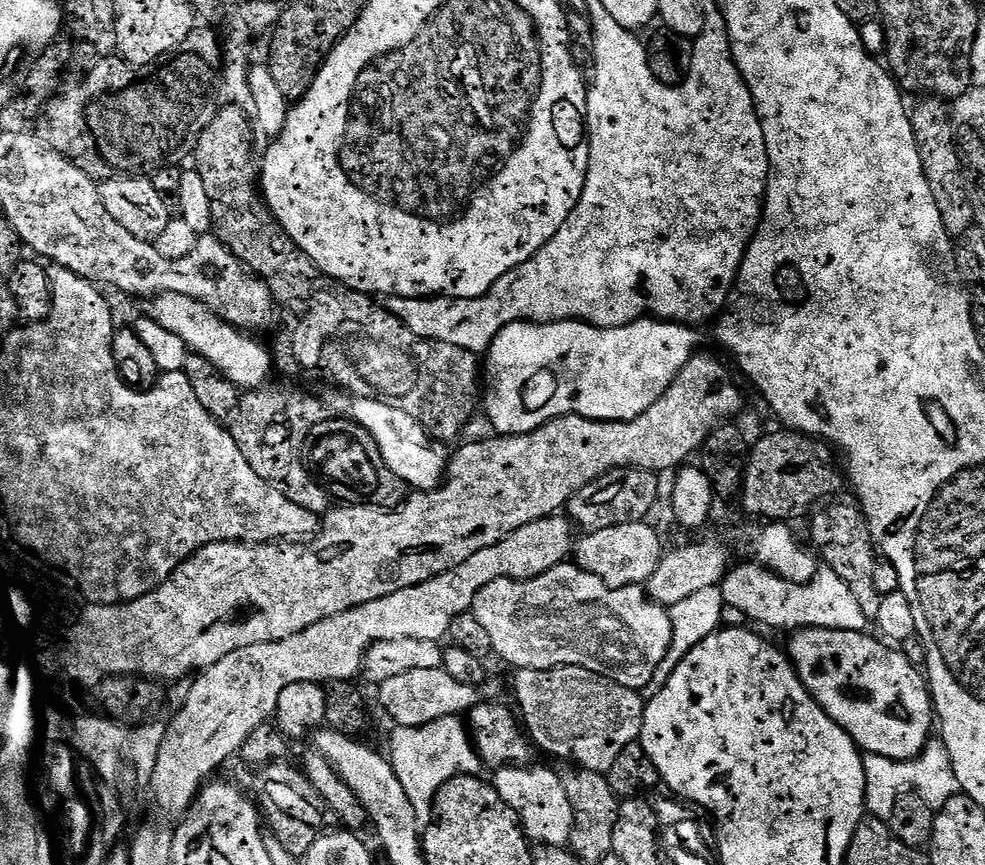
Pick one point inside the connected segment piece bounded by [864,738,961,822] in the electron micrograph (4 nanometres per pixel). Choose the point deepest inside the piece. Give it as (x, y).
(931, 776)

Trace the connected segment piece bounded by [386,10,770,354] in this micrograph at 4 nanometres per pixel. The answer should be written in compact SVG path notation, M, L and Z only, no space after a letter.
M718 10L707 13L704 32L695 38L692 49L692 71L679 86L661 84L659 79L652 78L648 84L648 97L645 100L632 100L632 88L640 88L644 80L629 70L618 77L618 104L589 103L586 117L588 133L588 177L582 190L582 198L576 204L580 212L572 212L568 221L554 234L549 244L537 256L531 256L522 266L508 272L499 282L485 294L473 300L454 300L451 298L421 298L407 300L405 296L387 297L386 304L398 321L410 325L420 335L429 336L446 343L468 348L477 354L491 348L492 340L508 324L515 320L531 320L533 322L551 322L553 320L584 320L588 324L597 324L599 328L617 328L623 324L632 324L645 317L683 322L689 326L701 326L707 320L715 321L725 311L730 297L733 295L740 268L744 265L744 256L752 245L760 227L764 210L764 197L768 191L770 165L768 147L764 131L760 125L760 116L750 107L752 92L736 65L732 56L732 41L728 39L728 27L724 25L724 16Z

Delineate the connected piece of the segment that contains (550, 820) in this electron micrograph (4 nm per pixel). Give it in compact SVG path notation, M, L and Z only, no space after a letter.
M504 766L493 777L500 797L521 818L525 833L533 840L547 847L565 847L575 833L576 811L567 785L559 776L546 768L533 766Z

